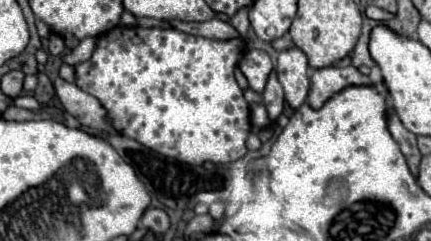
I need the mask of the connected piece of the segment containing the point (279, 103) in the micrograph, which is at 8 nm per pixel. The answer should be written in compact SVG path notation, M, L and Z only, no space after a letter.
M275 69L271 71L269 79L267 79L267 85L265 85L265 91L261 93L263 97L263 105L265 109L269 111L269 117L271 121L275 121L281 111L283 111L283 103L285 103L285 95L283 95L283 89L281 89L281 83L277 81L277 73Z

